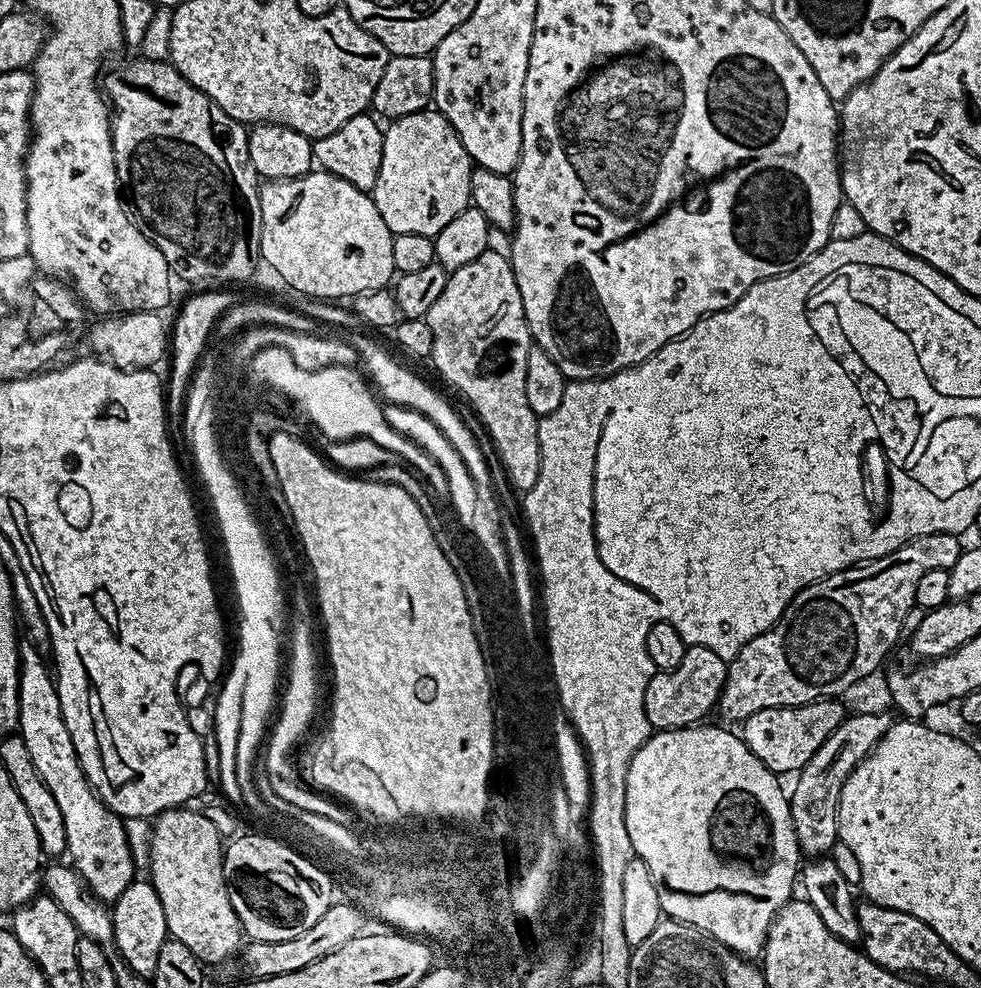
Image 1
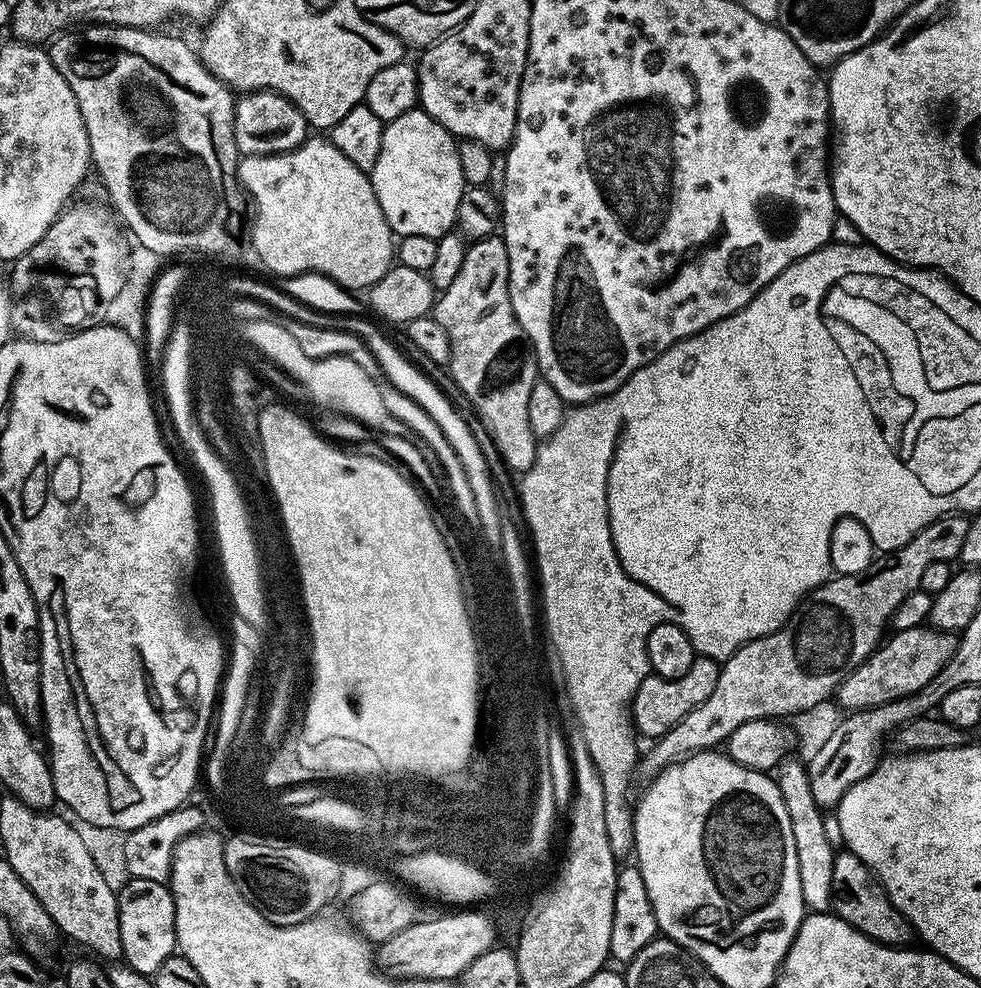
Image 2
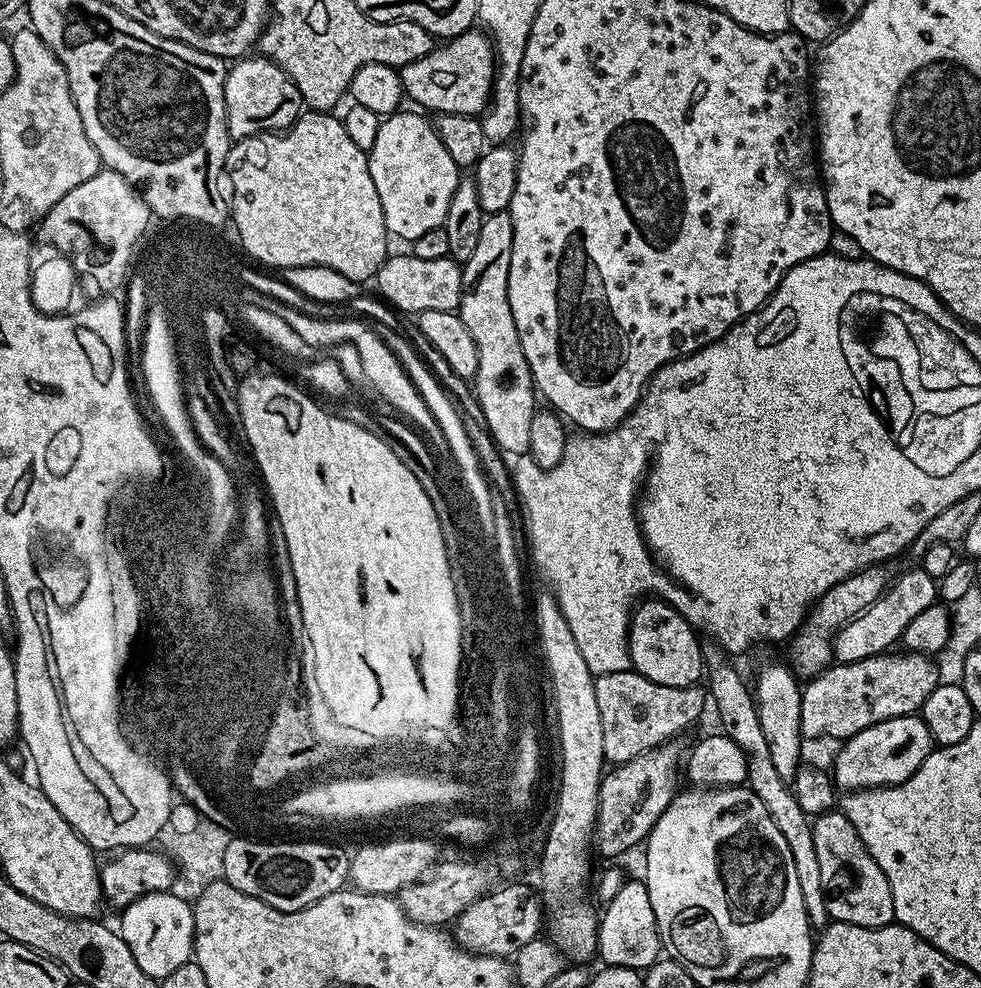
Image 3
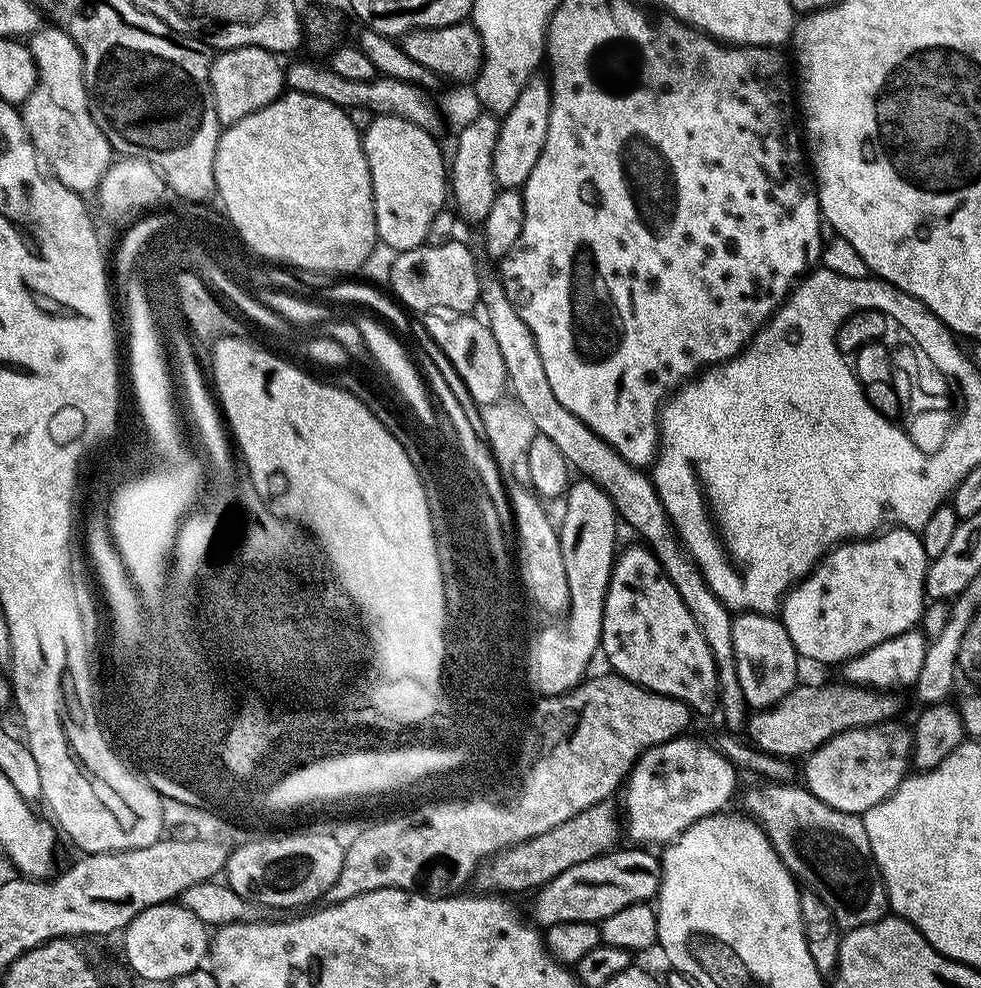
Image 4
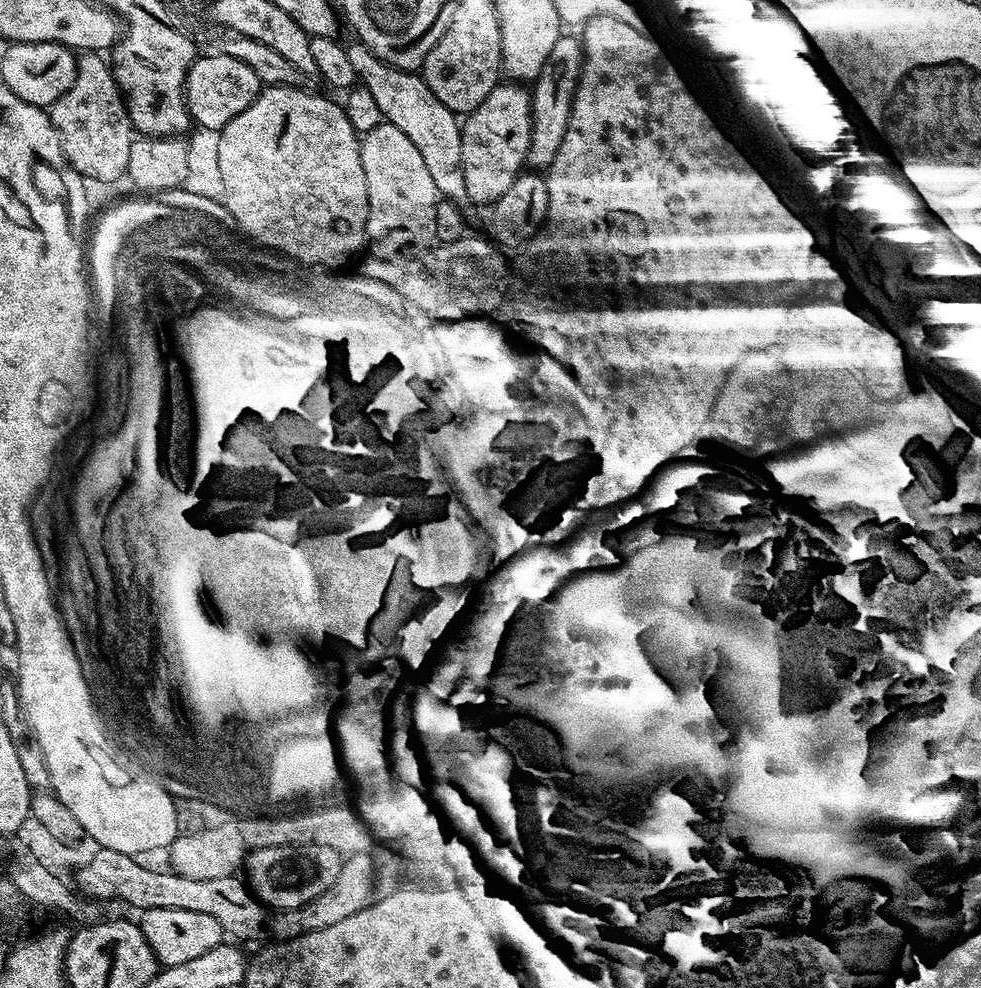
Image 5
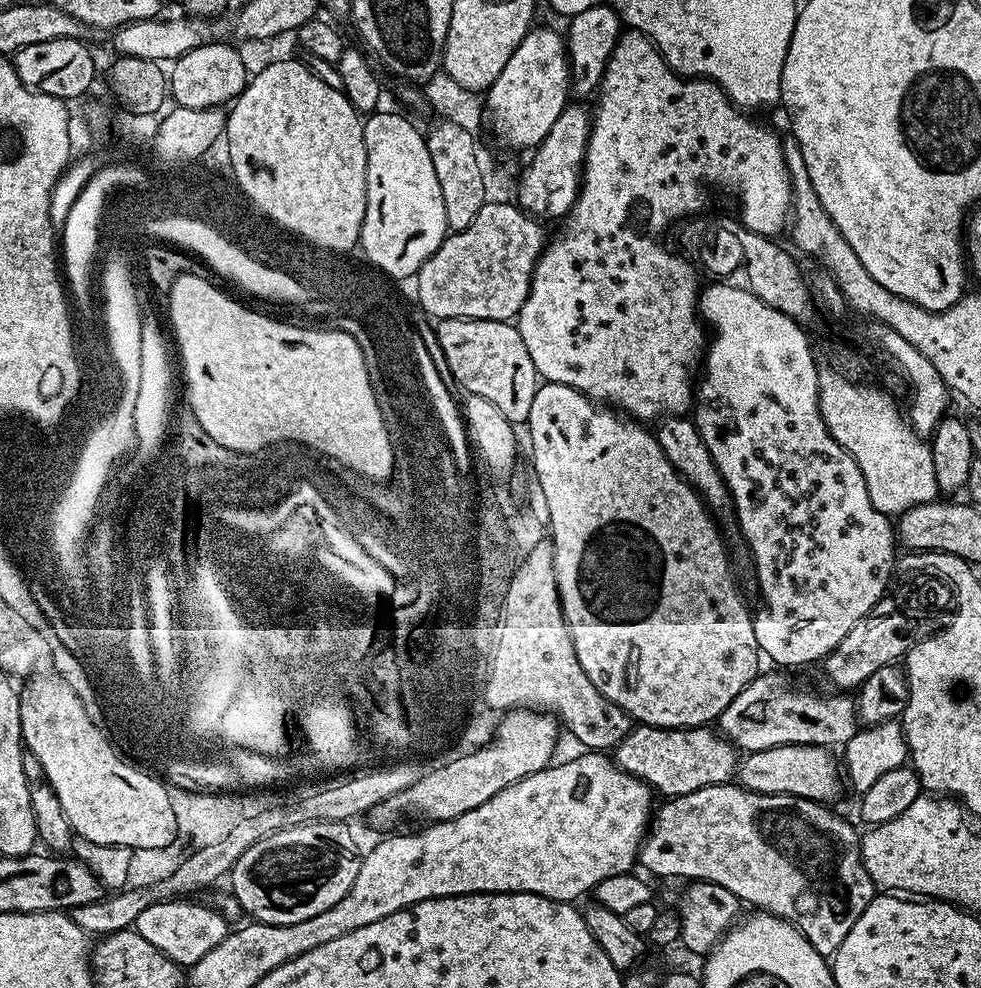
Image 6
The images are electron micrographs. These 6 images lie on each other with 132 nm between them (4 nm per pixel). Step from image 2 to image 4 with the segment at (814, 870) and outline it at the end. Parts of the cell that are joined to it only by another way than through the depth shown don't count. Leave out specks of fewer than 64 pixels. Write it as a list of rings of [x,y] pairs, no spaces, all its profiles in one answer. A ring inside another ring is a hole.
[[[744,610],[733,619],[732,625],[734,626],[734,658],[744,700],[755,711],[772,708],[797,687],[798,657],[794,642],[790,642],[790,634],[786,634],[783,623],[772,614]]]

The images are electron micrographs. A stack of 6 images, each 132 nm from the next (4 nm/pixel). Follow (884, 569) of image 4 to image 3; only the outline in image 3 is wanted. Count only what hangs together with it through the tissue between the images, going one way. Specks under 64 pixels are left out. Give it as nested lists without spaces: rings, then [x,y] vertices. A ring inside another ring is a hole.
[[[923,567],[912,568],[909,572],[902,573],[897,580],[895,577],[884,589],[883,594],[862,615],[852,619],[837,634],[834,645],[835,659],[839,663],[849,664],[887,653],[893,647],[891,644],[895,640],[897,643],[903,637],[906,626],[910,626],[910,622],[914,622],[914,618],[922,614],[922,610],[937,603],[937,600],[937,581],[930,574],[926,574]]]

